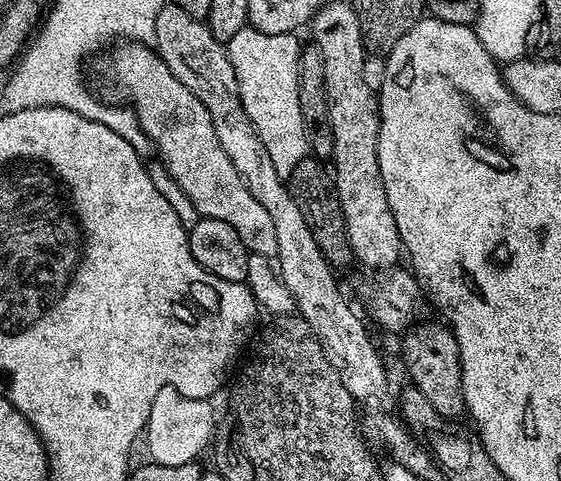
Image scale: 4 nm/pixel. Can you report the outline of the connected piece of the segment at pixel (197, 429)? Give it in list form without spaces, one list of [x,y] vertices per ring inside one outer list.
[[[173,387],[162,388],[158,397],[154,397],[154,405],[150,405],[150,417],[146,428],[146,439],[148,435],[147,458],[158,465],[186,465],[197,462],[201,458],[199,455],[203,451],[205,454],[209,450],[212,437],[216,434],[218,416],[216,416],[215,409],[211,407],[212,405],[207,399],[186,397]]]

